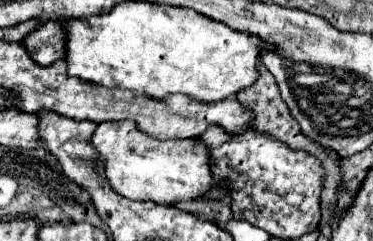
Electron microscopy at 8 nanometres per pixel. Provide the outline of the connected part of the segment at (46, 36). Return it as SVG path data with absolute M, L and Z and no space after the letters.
M55 21L39 23L21 43L37 65L49 65L65 57L65 31L61 31L61 23Z

